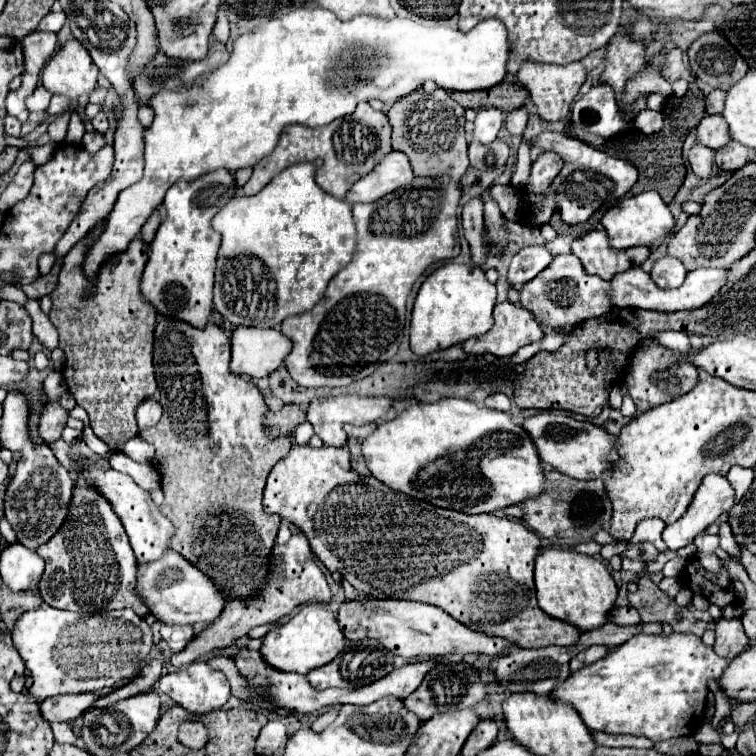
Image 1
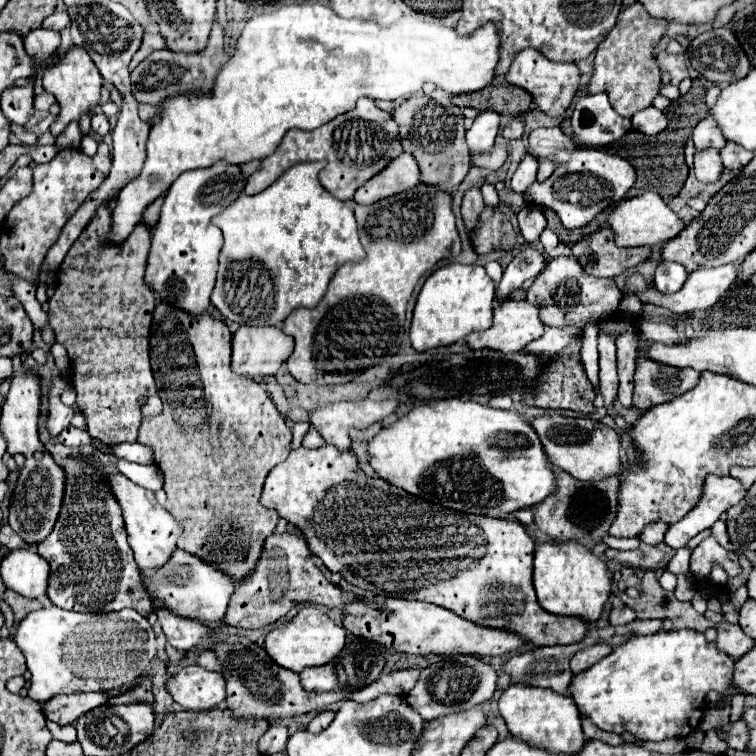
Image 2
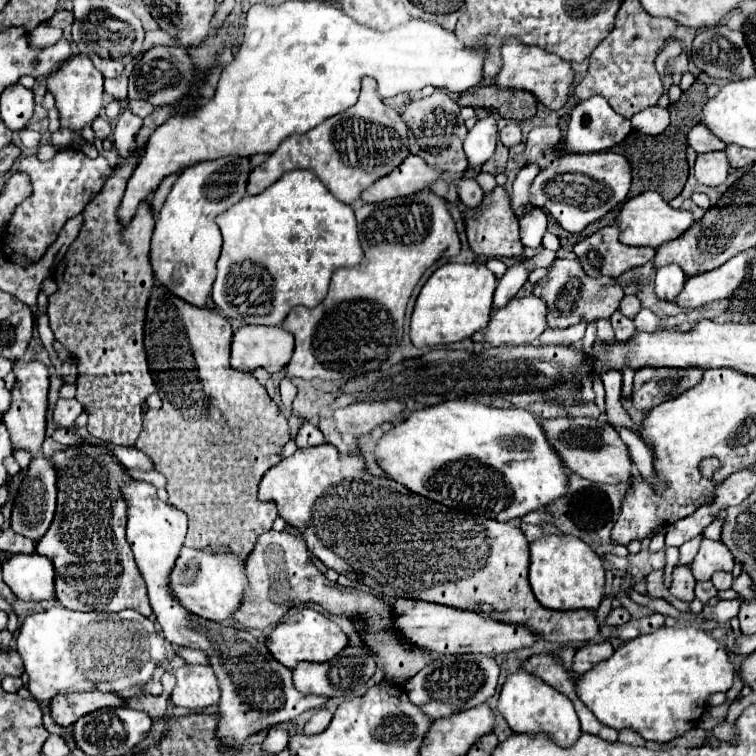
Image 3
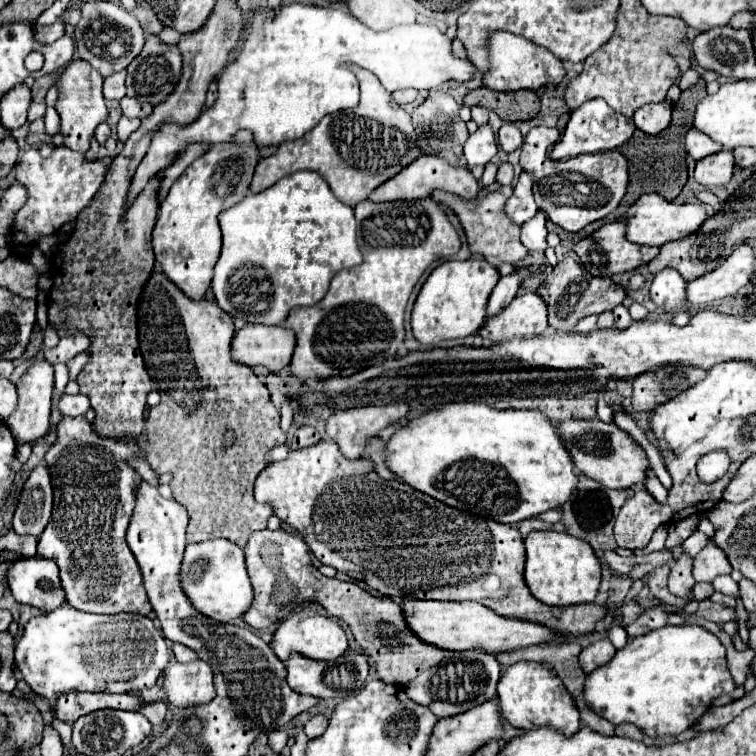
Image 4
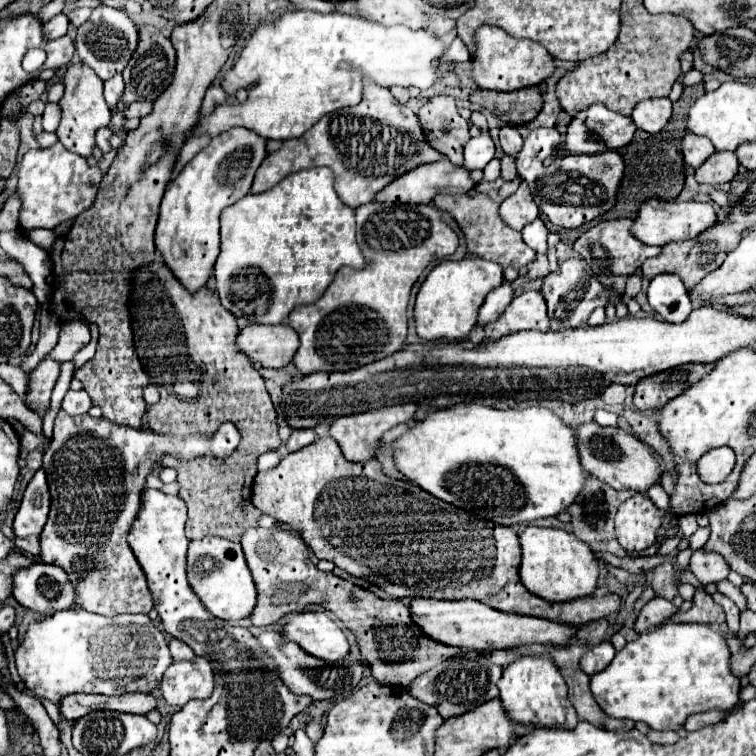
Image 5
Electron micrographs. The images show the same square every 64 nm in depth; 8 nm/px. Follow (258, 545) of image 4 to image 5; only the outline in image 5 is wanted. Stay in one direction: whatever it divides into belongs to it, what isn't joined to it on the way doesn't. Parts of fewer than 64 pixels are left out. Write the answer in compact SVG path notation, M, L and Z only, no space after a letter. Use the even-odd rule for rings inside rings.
M248 528L242 536L246 564L252 572L258 602L250 614L254 626L270 626L290 612L298 612L306 604L320 604L334 612L348 630L354 632L364 660L372 676L380 684L406 688L416 676L428 672L436 664L460 654L460 648L438 644L426 638L410 620L408 608L400 600L380 600L370 590L364 590L334 574L320 572L310 556L308 546L300 536L282 528ZM382 636L388 636L386 640Z

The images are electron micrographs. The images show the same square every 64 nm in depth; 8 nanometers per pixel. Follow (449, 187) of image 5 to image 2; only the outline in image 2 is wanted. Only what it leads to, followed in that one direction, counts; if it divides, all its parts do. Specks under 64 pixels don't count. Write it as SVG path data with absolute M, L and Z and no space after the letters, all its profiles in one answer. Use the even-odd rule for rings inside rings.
M402 152L400 156L390 160L390 164L382 172L378 172L372 180L362 184L352 196L352 200L358 204L374 204L376 200L414 188L418 182L420 170L416 160L412 160L408 152ZM472 188L466 192L466 196L463 197L461 205L461 215L464 220L464 226L468 232L472 232L478 224L478 218L484 210L484 202L482 202L482 194L478 188Z

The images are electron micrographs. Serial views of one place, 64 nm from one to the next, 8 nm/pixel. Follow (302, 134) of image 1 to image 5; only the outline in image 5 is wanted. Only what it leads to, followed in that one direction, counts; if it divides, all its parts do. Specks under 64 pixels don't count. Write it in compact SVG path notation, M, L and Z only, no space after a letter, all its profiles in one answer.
M366 82L362 90L362 102L358 106L342 108L322 116L304 136L286 140L278 152L268 154L256 172L252 192L260 194L270 190L282 178L298 170L326 166L334 172L336 194L340 200L350 208L358 208L360 204L372 202L376 192L410 168L440 158L444 156L430 148L430 144L424 140L424 132L420 132L416 114L408 106L398 104L388 88Z

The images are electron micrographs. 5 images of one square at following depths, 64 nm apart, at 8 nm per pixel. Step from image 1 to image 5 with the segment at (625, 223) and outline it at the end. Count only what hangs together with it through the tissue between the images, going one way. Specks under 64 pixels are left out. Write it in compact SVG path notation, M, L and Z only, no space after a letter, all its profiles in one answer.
M646 200L632 224L632 236L638 238L644 244L652 244L652 246L664 246L668 242L676 242L676 240L688 240L698 236L700 232L704 232L704 228L710 228L714 222L718 220L716 210L710 202L666 202L666 200Z

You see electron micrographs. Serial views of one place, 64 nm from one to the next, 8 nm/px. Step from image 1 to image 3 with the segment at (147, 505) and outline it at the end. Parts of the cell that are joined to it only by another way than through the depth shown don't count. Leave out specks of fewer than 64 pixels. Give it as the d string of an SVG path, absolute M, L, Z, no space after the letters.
M128 482L122 486L122 494L128 506L128 544L136 556L138 570L148 586L150 606L162 626L164 638L170 644L184 648L198 648L210 656L210 664L220 680L222 698L218 702L218 736L224 744L244 742L248 736L272 728L280 722L290 722L306 710L324 706L330 698L316 694L302 694L292 684L292 670L284 668L268 652L266 644L256 640L246 630L224 628L216 622L192 616L180 608L180 602L170 596L168 572L176 562L176 554L182 548L186 536L186 514L158 500L156 488L146 482Z

